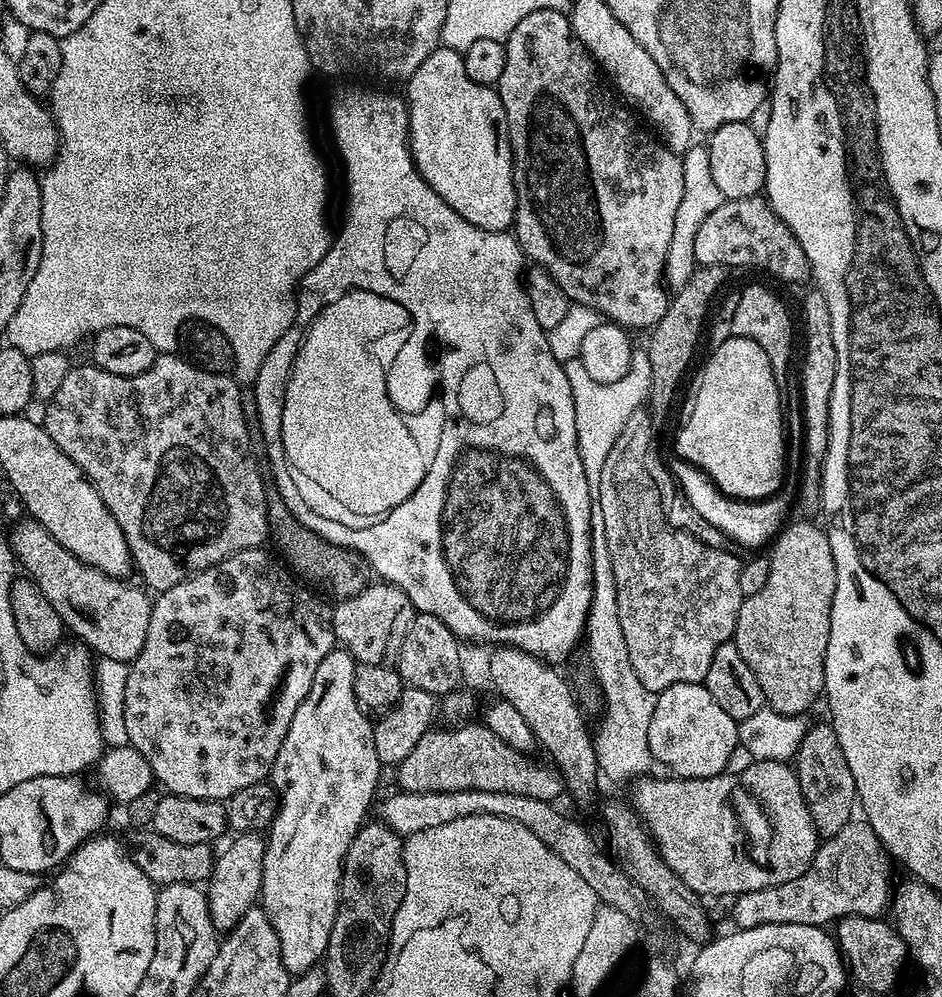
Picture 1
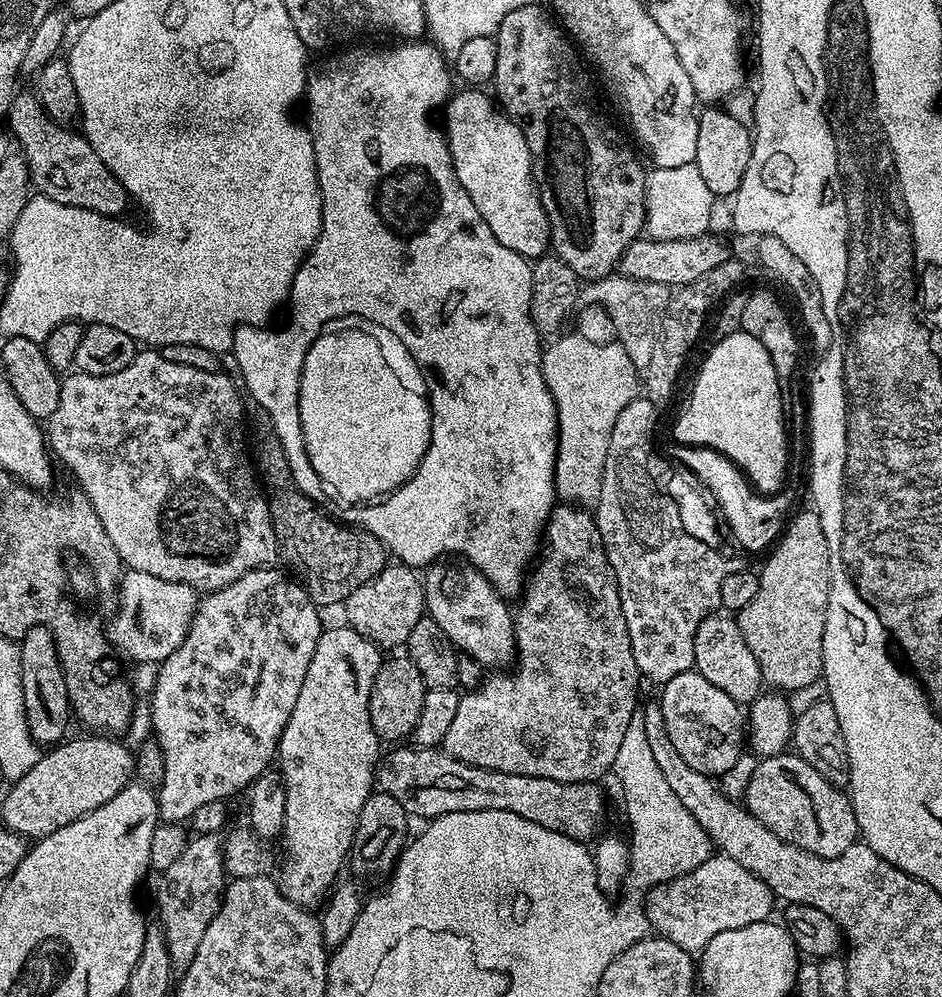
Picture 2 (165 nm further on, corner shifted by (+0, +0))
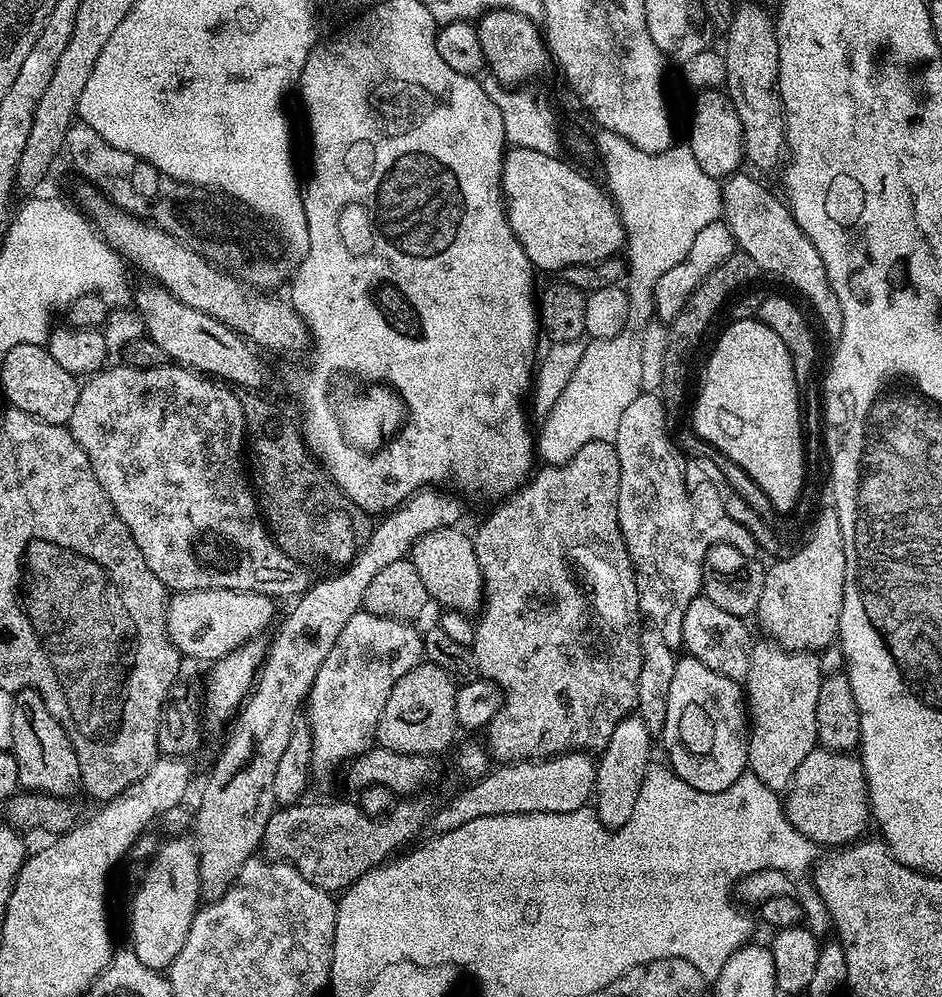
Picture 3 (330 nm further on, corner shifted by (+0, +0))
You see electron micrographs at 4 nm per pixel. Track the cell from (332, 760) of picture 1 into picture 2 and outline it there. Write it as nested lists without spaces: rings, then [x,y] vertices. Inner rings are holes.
[[[341,626],[341,628],[325,627],[318,638],[318,646],[314,646],[314,658],[310,658],[310,666],[306,670],[306,678],[302,682],[302,691],[298,693],[298,702],[294,702],[290,722],[286,722],[286,730],[278,745],[278,771],[286,786],[286,822],[284,823],[282,841],[284,840],[284,848],[288,852],[288,861],[284,864],[284,873],[278,876],[278,883],[284,896],[302,908],[311,909],[312,904],[318,903],[317,905],[319,905],[329,895],[333,885],[337,883],[338,877],[341,875],[341,873],[339,874],[340,867],[343,864],[345,867],[352,851],[352,843],[356,837],[356,827],[358,826],[358,818],[362,814],[362,806],[366,806],[366,798],[372,795],[374,785],[378,780],[378,761],[382,756],[382,752],[380,753],[382,741],[370,722],[370,690],[374,686],[374,678],[378,674],[381,663],[381,649],[362,634],[355,632],[353,628],[347,626]]]

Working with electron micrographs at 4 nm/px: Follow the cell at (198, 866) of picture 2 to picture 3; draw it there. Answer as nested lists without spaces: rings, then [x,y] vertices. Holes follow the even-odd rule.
[[[425,486],[415,494],[408,497],[403,504],[393,508],[383,517],[381,524],[377,523],[368,535],[368,541],[364,543],[358,555],[352,559],[351,564],[339,569],[329,580],[320,580],[313,583],[304,592],[299,593],[296,605],[288,612],[284,621],[279,621],[280,629],[276,632],[272,644],[267,645],[264,654],[264,664],[260,667],[259,677],[248,694],[247,700],[240,706],[231,721],[232,733],[200,792],[200,809],[194,812],[194,843],[196,852],[200,856],[200,895],[205,901],[217,900],[229,886],[236,881],[236,876],[242,870],[242,866],[257,855],[266,834],[266,822],[270,822],[273,812],[278,805],[274,798],[274,773],[278,770],[278,761],[290,742],[290,734],[298,726],[296,720],[296,708],[305,707],[308,695],[312,689],[314,678],[318,670],[322,670],[322,662],[326,662],[326,654],[330,654],[334,642],[338,642],[338,634],[342,634],[342,626],[350,622],[355,612],[361,611],[366,586],[374,579],[378,570],[390,566],[390,562],[398,562],[405,559],[411,553],[414,542],[422,534],[430,534],[430,530],[450,528],[461,523],[460,515],[464,508],[456,496],[447,496],[439,492],[439,487]]]

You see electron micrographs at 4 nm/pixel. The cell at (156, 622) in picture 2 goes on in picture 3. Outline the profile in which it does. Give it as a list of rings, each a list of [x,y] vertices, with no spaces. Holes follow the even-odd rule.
[[[207,588],[206,590],[190,590],[189,592],[172,592],[168,597],[168,609],[166,610],[166,632],[170,638],[170,642],[174,642],[174,646],[180,651],[181,657],[188,658],[193,656],[196,660],[208,660],[207,662],[215,662],[221,660],[226,654],[233,652],[238,646],[242,646],[248,640],[257,639],[261,635],[260,631],[271,622],[275,621],[277,601],[270,596],[264,596],[261,592],[243,592],[242,590],[226,590],[225,588]]]

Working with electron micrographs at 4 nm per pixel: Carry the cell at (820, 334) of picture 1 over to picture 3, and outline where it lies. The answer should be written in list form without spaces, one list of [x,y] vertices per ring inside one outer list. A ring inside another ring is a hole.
[[[741,170],[732,173],[723,181],[720,189],[720,198],[724,203],[722,223],[728,227],[735,247],[750,254],[754,262],[760,267],[761,273],[772,276],[779,276],[783,281],[792,280],[796,285],[804,289],[804,292],[811,296],[812,303],[816,304],[817,312],[824,318],[828,332],[832,332],[835,341],[840,339],[842,334],[842,306],[838,306],[838,296],[830,286],[830,278],[826,274],[826,266],[822,262],[822,254],[814,250],[810,238],[798,226],[798,222],[792,216],[792,210],[783,199],[780,200],[768,188],[763,188],[752,176],[747,176],[747,171]]]

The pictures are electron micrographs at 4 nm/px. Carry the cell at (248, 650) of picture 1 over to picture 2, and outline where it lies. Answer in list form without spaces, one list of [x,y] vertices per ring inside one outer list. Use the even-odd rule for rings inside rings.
[[[276,566],[250,570],[242,574],[242,578],[230,582],[228,586],[222,586],[216,592],[207,593],[197,603],[192,625],[188,628],[182,646],[178,646],[178,650],[174,650],[170,658],[159,663],[158,680],[152,690],[150,701],[152,736],[158,742],[164,759],[164,777],[158,789],[161,821],[169,824],[187,821],[194,814],[194,810],[198,810],[198,806],[206,806],[206,802],[215,800],[227,801],[228,796],[234,795],[235,792],[243,793],[249,784],[253,784],[262,773],[273,767],[278,756],[280,739],[286,730],[286,722],[290,722],[294,702],[298,702],[298,693],[302,691],[302,682],[306,678],[310,658],[314,658],[314,646],[318,646],[318,638],[322,631],[320,612],[321,609],[308,597],[308,591],[303,584],[297,582],[291,575],[283,576]]]

